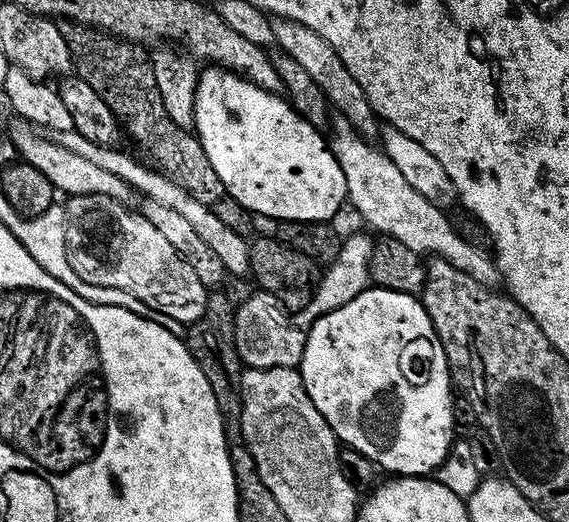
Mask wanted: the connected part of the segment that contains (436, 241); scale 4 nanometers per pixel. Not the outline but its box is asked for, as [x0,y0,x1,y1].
[328,121,499,285]

